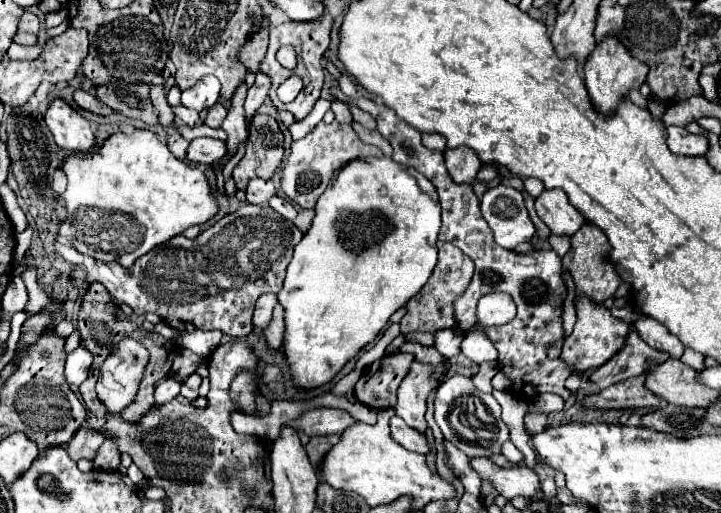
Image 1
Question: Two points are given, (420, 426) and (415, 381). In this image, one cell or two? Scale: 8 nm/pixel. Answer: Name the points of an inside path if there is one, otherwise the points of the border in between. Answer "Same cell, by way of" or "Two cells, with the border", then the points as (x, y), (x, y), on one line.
Same cell, by way of (413, 405)

